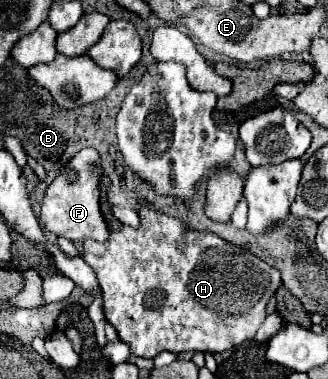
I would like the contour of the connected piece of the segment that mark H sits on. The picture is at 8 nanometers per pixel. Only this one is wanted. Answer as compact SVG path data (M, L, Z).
M140 206L138 214L144 226L148 226L148 232L136 234L130 226L122 226L120 232L112 232L106 244L84 242L82 252L84 262L98 274L104 292L104 314L116 328L118 338L130 344L132 352L142 358L154 358L164 350L226 352L230 346L252 340L266 318L266 302L280 286L280 272L256 258L250 250L234 246L216 234L192 232L180 220L152 212L146 206Z

